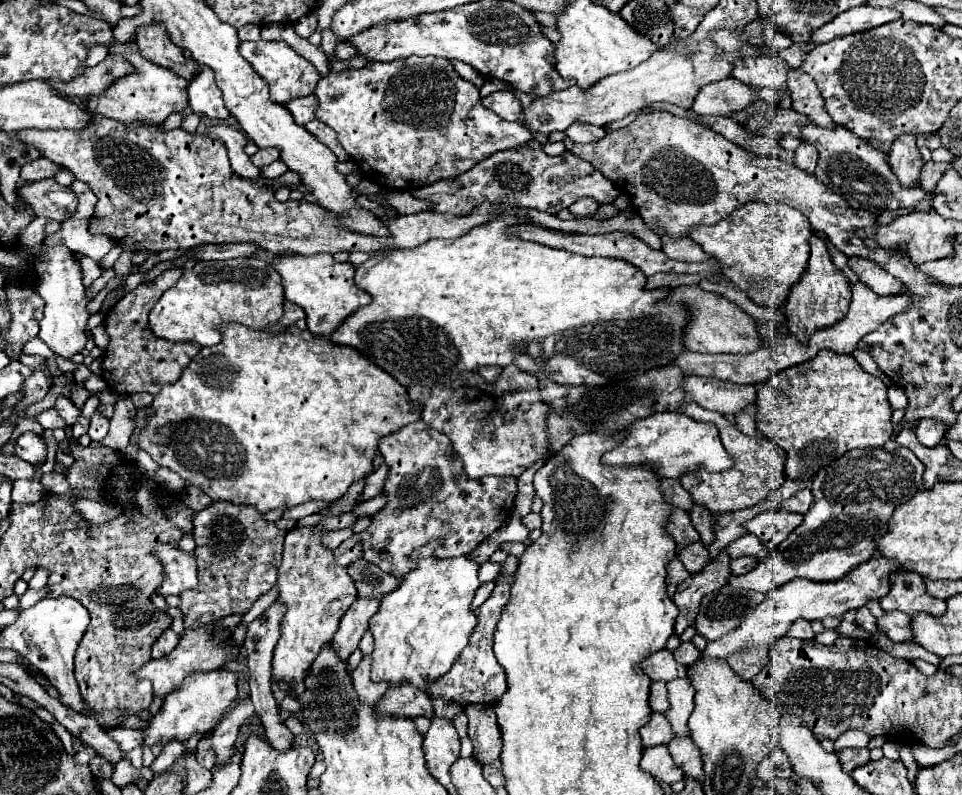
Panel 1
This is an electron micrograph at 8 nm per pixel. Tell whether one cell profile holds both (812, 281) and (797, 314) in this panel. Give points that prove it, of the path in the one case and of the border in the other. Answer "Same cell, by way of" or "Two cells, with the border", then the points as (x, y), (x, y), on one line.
Same cell, by way of (806, 294)

